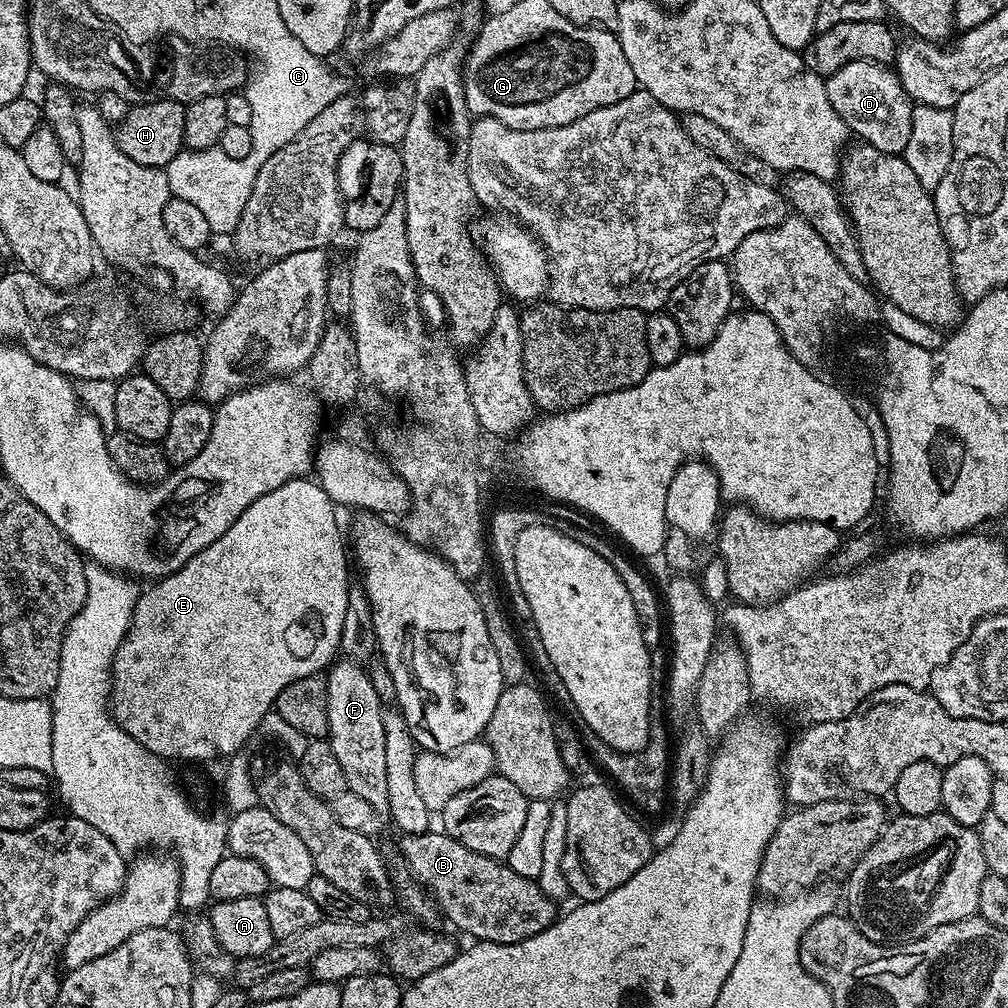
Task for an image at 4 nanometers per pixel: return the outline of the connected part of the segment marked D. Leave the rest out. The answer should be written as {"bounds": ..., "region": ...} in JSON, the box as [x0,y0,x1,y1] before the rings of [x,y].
{"bounds":[824,60,914,156],"region":[[[873,60],[846,62],[846,66],[825,79],[824,85],[830,106],[838,110],[853,137],[891,156],[904,153],[906,142],[910,142],[914,102],[889,65],[875,64]]]}

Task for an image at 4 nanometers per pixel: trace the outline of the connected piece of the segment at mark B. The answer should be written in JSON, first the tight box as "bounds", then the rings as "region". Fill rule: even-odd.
{"bounds":[400,830,557,944],"region":[[[429,830],[417,836],[404,836],[400,852],[408,863],[411,879],[428,892],[435,901],[441,917],[448,919],[456,928],[461,928],[473,941],[489,940],[495,944],[522,942],[542,930],[546,930],[557,919],[557,905],[549,898],[539,884],[530,878],[522,878],[510,870],[507,863],[491,860],[489,856],[474,854],[460,842],[450,838],[443,830]]]}

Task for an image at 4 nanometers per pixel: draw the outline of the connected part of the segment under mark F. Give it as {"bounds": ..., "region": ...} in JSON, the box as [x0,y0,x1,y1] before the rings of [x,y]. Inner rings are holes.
{"bounds":[326,658,389,813],"region":[[[347,658],[335,661],[326,672],[327,678],[327,722],[328,741],[338,764],[346,778],[346,790],[365,799],[376,812],[387,813],[389,808],[389,795],[387,793],[386,779],[386,732],[383,729],[382,712],[383,702],[372,686],[369,673],[357,662]]]}

